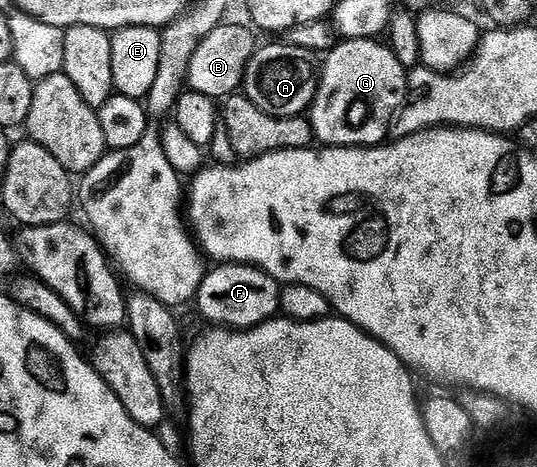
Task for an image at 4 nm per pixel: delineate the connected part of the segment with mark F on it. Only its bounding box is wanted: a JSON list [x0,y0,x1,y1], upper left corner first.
[196,263,282,329]

